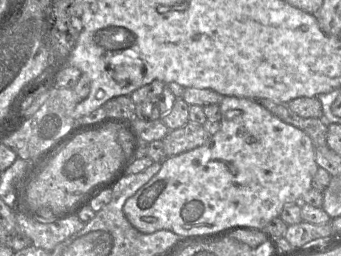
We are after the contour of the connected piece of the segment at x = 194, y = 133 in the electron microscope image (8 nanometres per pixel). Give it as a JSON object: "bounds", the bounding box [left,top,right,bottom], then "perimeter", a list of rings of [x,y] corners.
{"bounds":[162,121,211,156],"perimeter":[[[189,121],[183,127],[170,130],[162,139],[166,156],[179,155],[202,146],[211,136],[203,125]]]}

